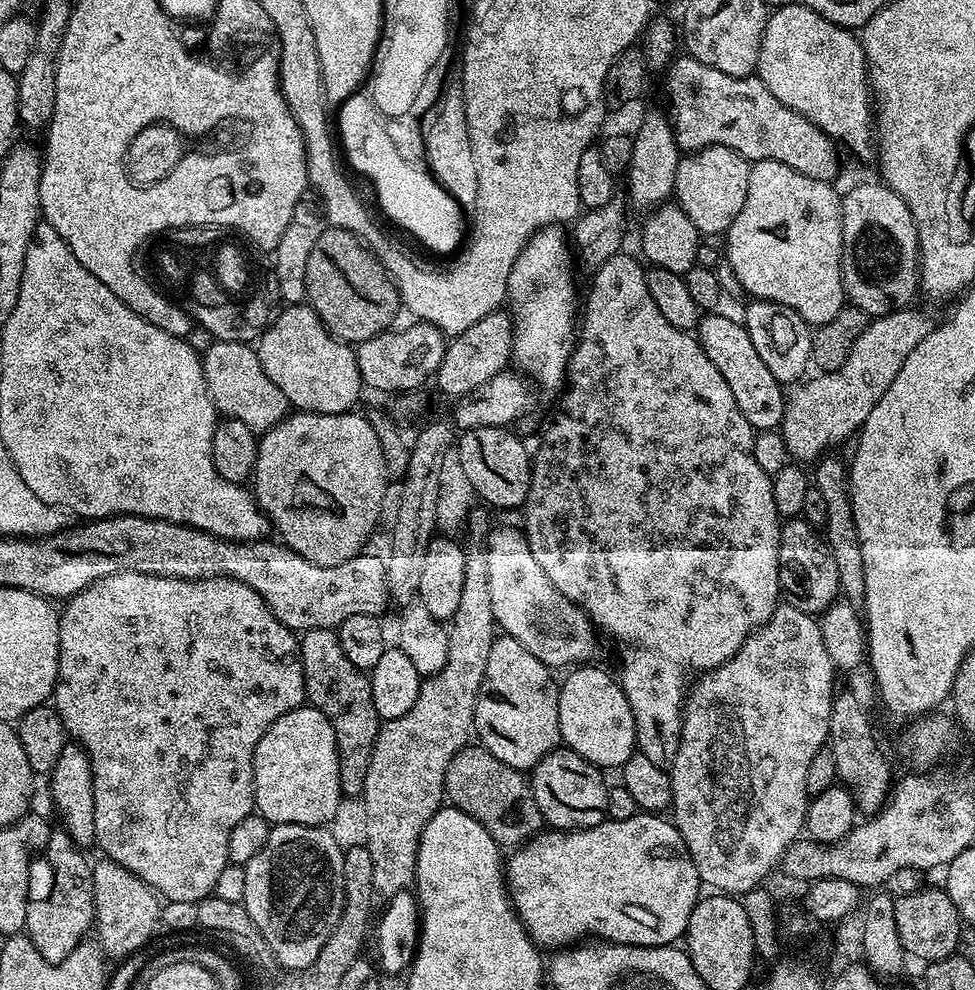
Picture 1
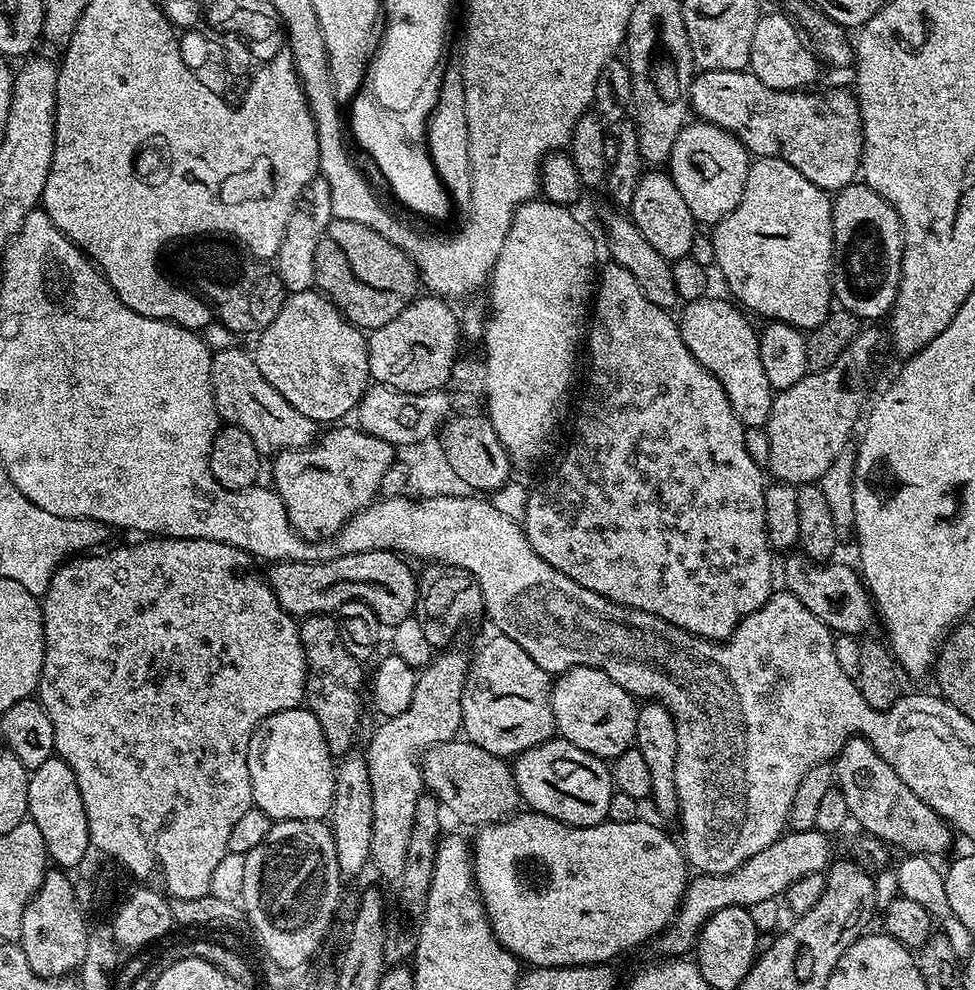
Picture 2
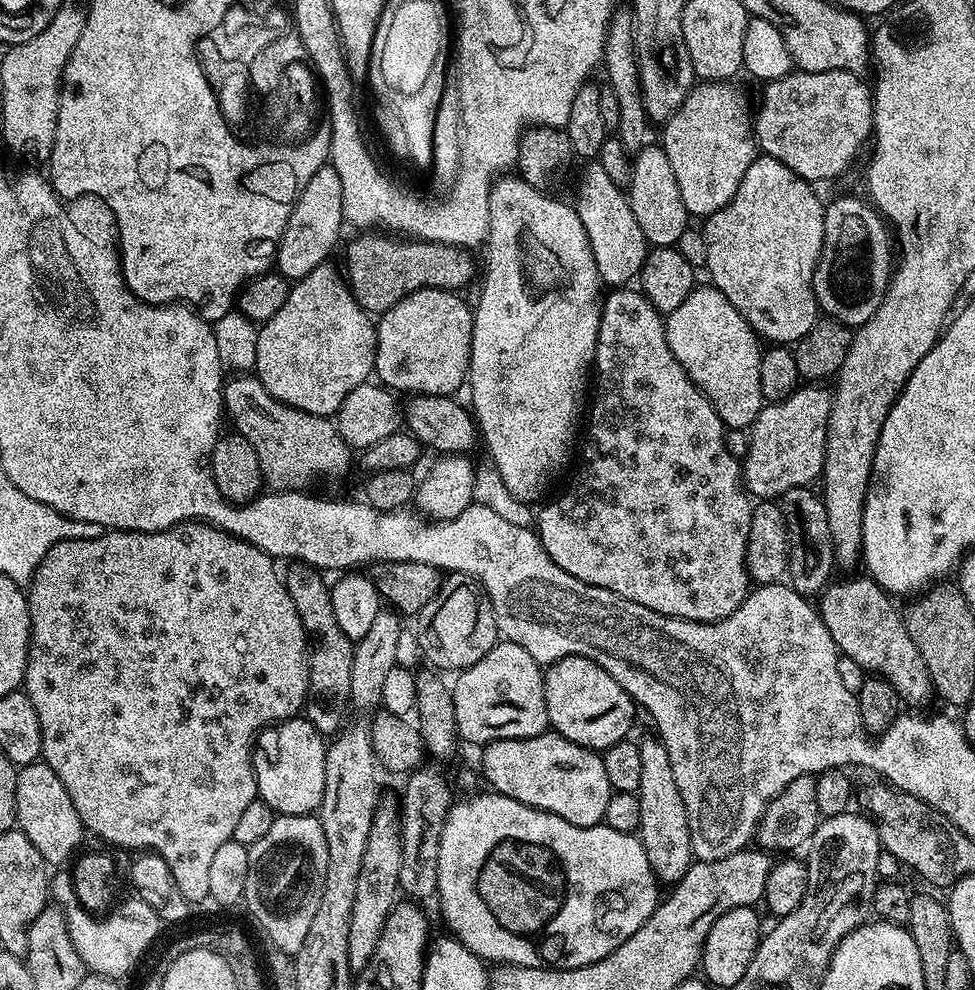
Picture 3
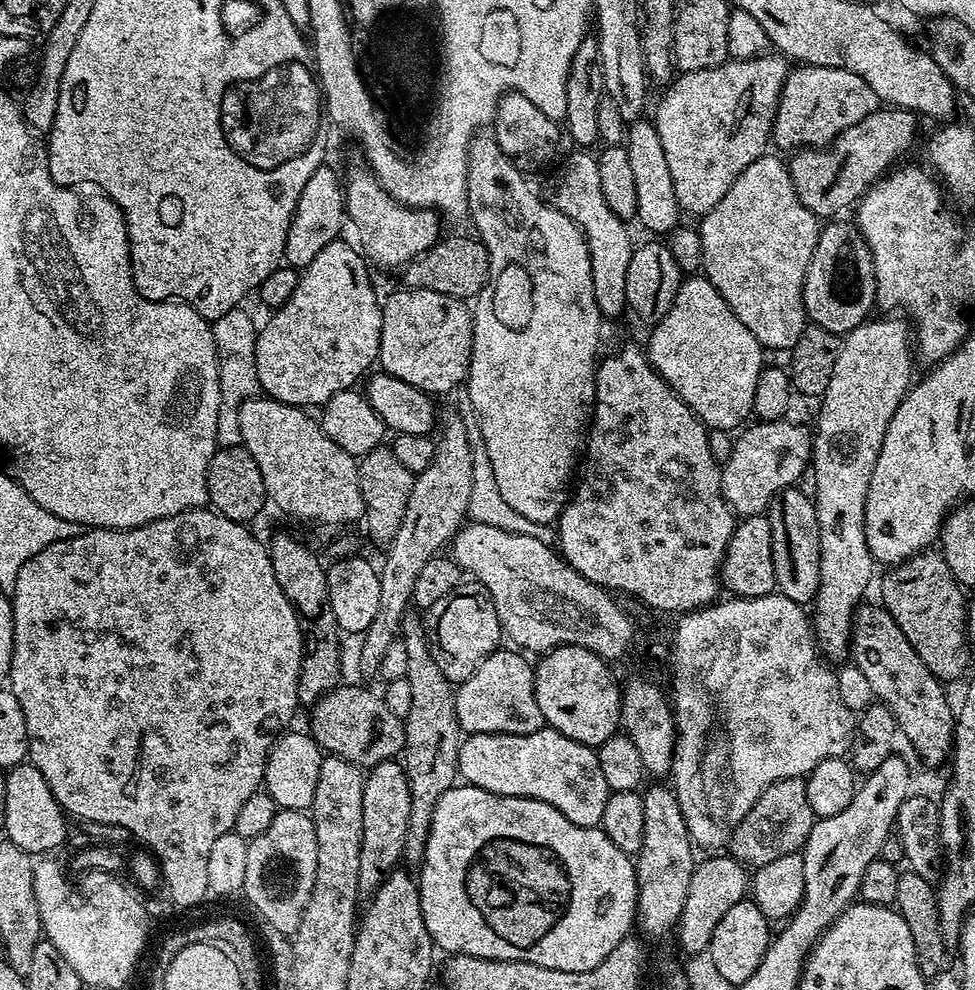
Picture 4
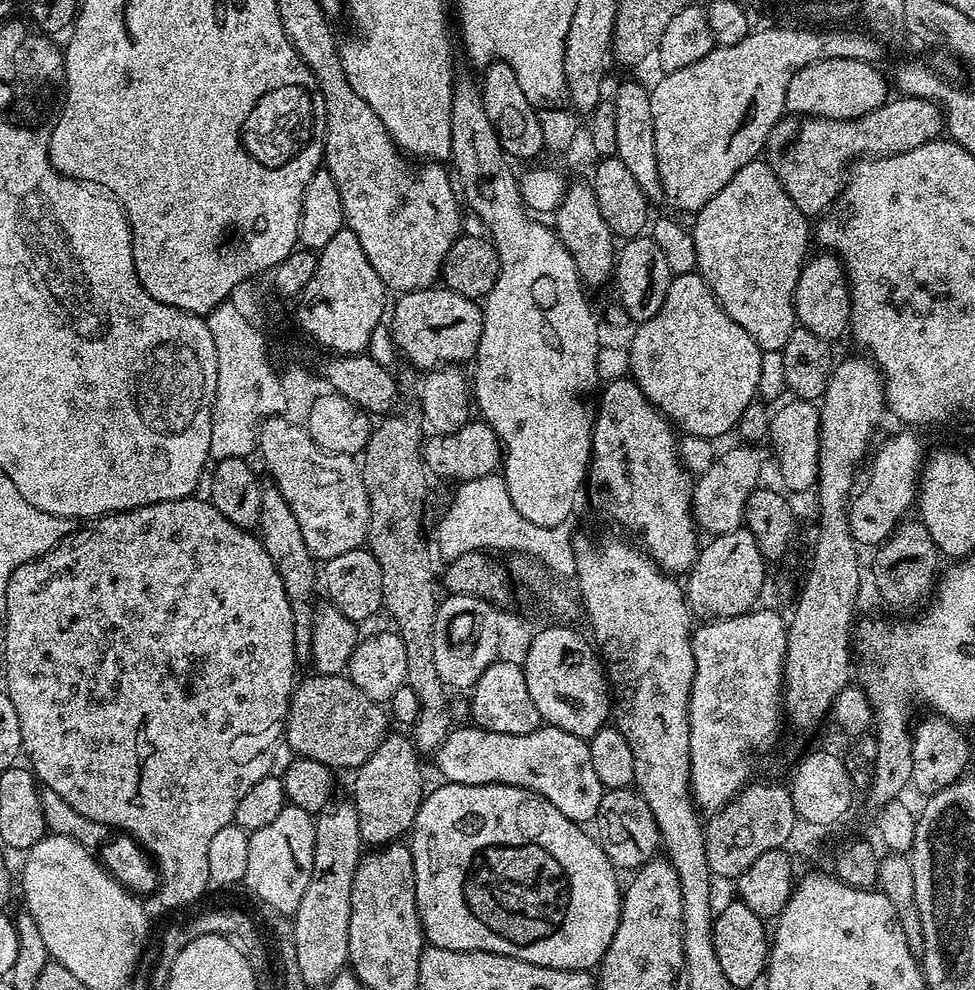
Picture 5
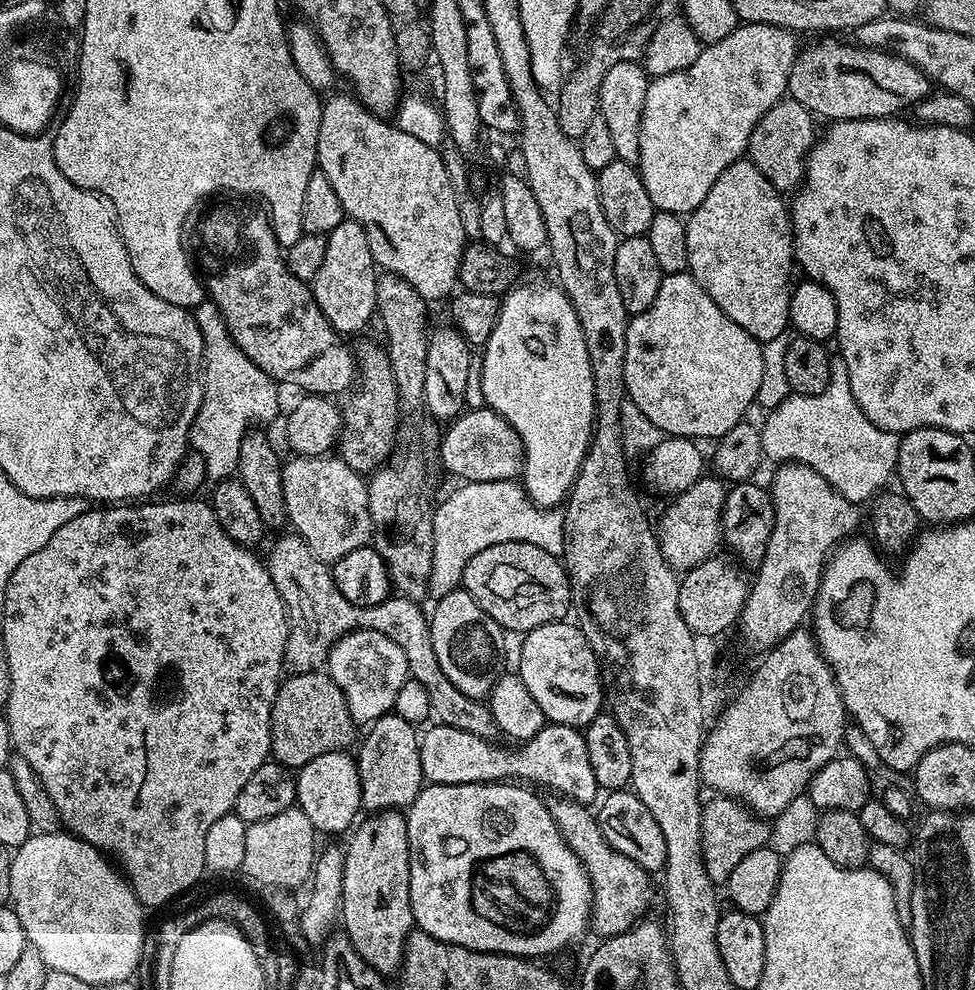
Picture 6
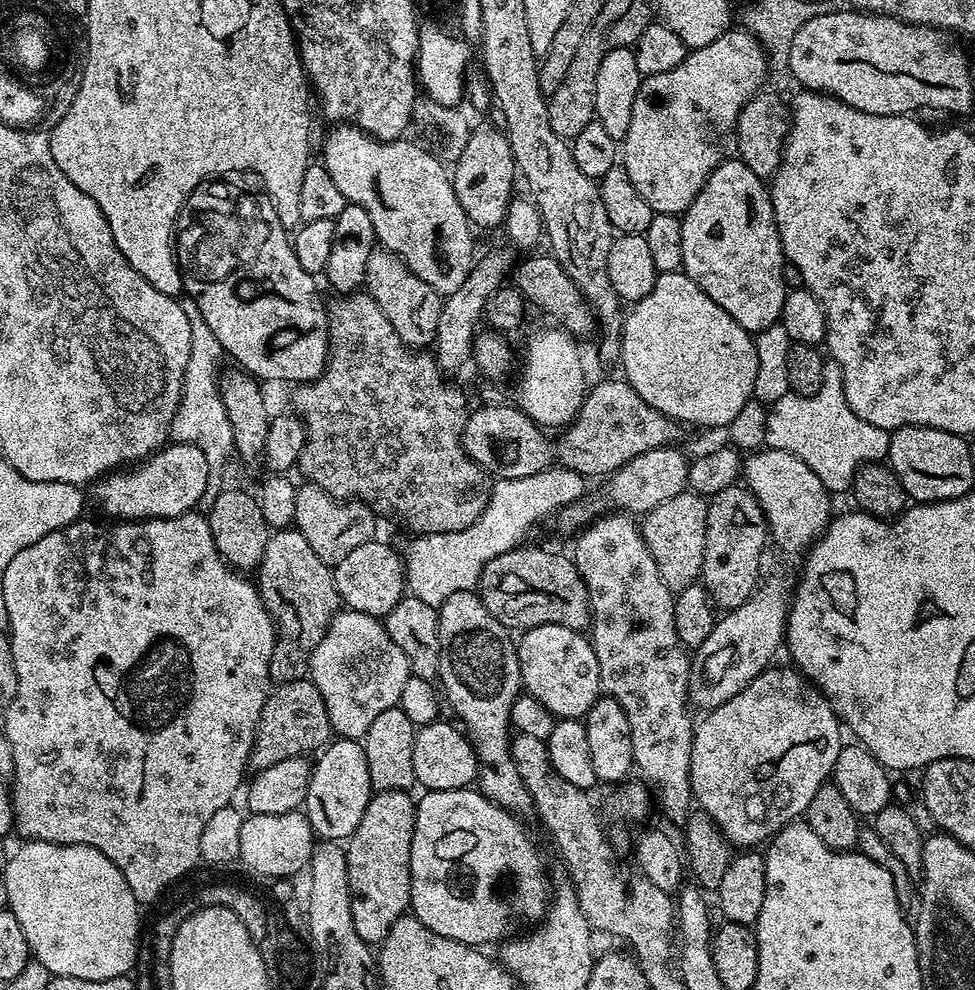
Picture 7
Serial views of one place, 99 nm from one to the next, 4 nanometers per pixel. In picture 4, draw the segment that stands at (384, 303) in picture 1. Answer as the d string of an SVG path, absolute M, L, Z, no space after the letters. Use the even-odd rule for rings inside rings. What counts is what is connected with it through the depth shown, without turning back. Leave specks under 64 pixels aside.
M452 236L449 240L447 238L437 240L433 248L404 265L403 287L434 290L438 294L446 294L454 297L455 300L465 302L479 296L488 284L490 254L486 250L483 239L472 236Z

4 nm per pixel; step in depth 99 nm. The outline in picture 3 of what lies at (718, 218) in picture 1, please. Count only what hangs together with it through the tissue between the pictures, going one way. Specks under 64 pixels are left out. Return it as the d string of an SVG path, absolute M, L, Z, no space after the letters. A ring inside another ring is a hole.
M700 82L682 106L663 125L662 147L678 182L689 217L713 216L738 194L742 174L750 170L758 155L754 135L754 112L732 82Z

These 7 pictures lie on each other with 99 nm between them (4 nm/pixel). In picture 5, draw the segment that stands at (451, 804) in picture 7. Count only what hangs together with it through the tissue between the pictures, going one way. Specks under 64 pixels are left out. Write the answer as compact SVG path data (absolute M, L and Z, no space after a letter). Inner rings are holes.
M444 782L441 785L441 788L436 788L433 792L431 789L425 795L410 833L414 882L416 883L416 905L420 915L420 925L424 928L425 941L433 948L493 952L510 958L518 958L522 962L530 962L534 966L546 966L558 970L582 972L595 969L610 946L610 938L614 938L614 930L618 930L622 899L622 884L616 881L618 869L610 862L610 858L602 850L595 835L585 830L575 820L566 818L562 810L558 810L558 806L554 806L537 792L531 792L525 788L509 784L466 786Z

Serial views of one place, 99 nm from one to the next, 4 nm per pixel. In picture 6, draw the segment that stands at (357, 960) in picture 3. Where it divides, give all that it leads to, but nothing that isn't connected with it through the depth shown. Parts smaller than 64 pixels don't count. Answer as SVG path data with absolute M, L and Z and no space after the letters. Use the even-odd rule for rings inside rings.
M389 714L373 720L359 741L360 756L355 757L360 775L360 803L365 813L406 810L418 798L426 781L422 774L420 736L417 725Z

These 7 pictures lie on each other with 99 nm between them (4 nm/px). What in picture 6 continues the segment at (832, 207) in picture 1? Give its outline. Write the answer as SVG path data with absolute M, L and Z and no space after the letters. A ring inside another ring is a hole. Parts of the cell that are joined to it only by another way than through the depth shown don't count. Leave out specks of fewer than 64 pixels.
M741 158L726 166L718 174L718 182L710 186L710 194L695 208L686 220L686 250L688 251L688 271L714 298L718 310L738 322L746 334L756 340L767 342L776 340L784 331L789 331L788 315L790 298L794 287L794 257L792 254L792 218L785 197L758 170L758 166L747 158Z

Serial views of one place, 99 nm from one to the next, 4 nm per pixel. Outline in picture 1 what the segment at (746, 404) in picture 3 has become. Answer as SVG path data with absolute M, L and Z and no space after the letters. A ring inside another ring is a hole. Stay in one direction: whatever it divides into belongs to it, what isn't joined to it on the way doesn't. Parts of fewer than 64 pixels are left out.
M704 314L698 325L698 339L706 358L718 366L718 374L726 378L726 386L730 386L730 394L734 394L734 402L738 402L738 410L746 414L746 422L750 422L753 430L761 432L779 429L784 417L786 392L780 383L770 374L770 370L762 363L758 350L754 350L754 342L750 342L750 334L739 319L731 320L720 314Z

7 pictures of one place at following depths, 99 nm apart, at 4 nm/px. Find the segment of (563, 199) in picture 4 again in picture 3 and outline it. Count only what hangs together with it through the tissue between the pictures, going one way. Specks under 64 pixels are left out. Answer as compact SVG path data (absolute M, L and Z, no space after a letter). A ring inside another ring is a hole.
M588 162L583 167L574 207L582 222L582 230L586 230L586 238L594 254L594 266L605 285L627 285L639 277L648 258L650 245L642 234L642 226L638 226L638 218L634 218L634 210L625 189L607 176L600 163Z

